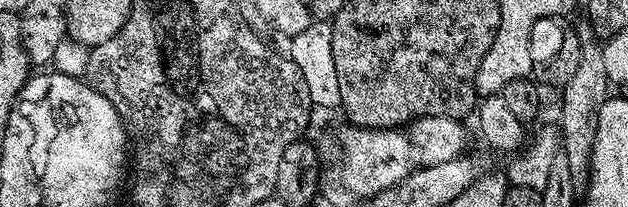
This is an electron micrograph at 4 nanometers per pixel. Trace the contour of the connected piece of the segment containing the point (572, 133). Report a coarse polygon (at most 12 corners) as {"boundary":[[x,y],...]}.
{"boundary":[[577,31],[581,60],[561,88],[561,148],[575,186],[589,179],[601,106],[609,98],[603,44]]}

